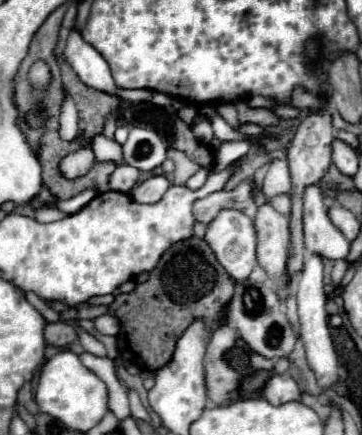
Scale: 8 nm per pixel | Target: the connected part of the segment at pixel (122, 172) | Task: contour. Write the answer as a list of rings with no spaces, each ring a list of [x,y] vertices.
[[[120,164],[120,166],[112,172],[112,176],[110,176],[110,190],[130,192],[130,188],[138,182],[138,176],[140,176],[140,170],[134,170],[132,166]]]

